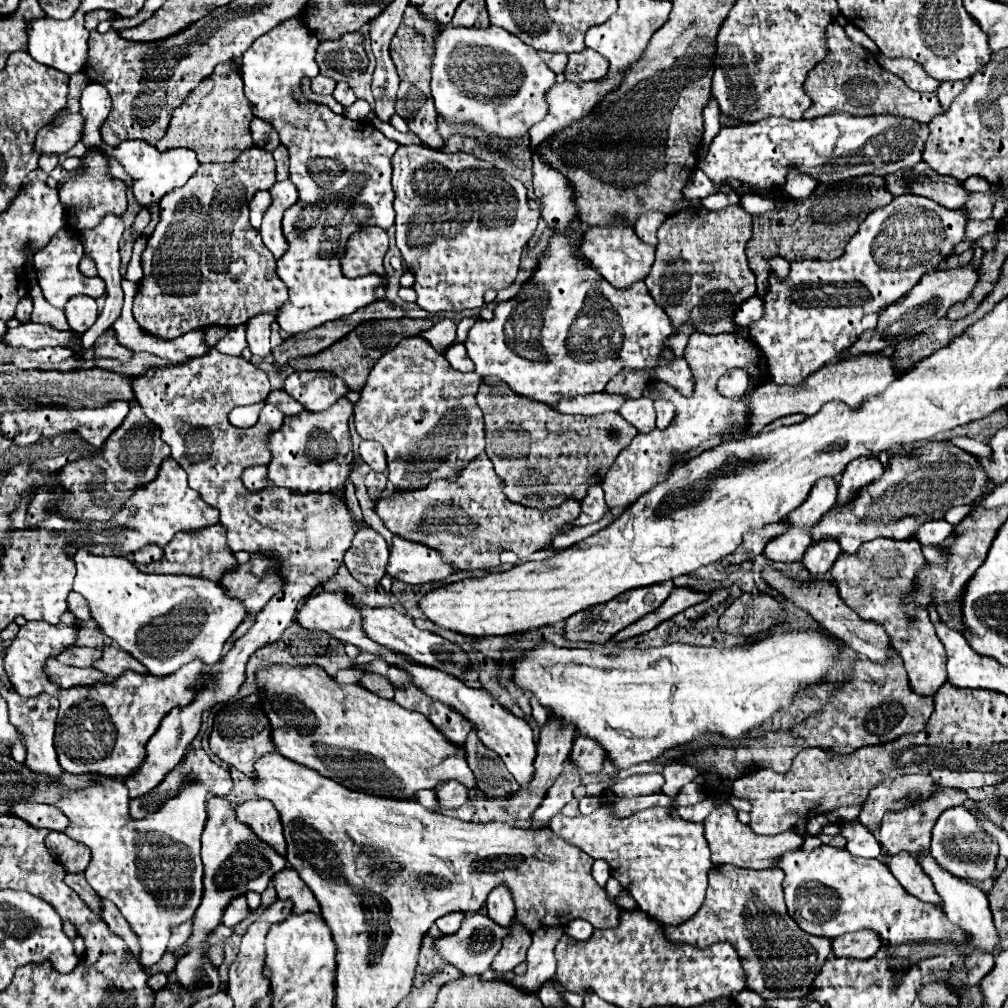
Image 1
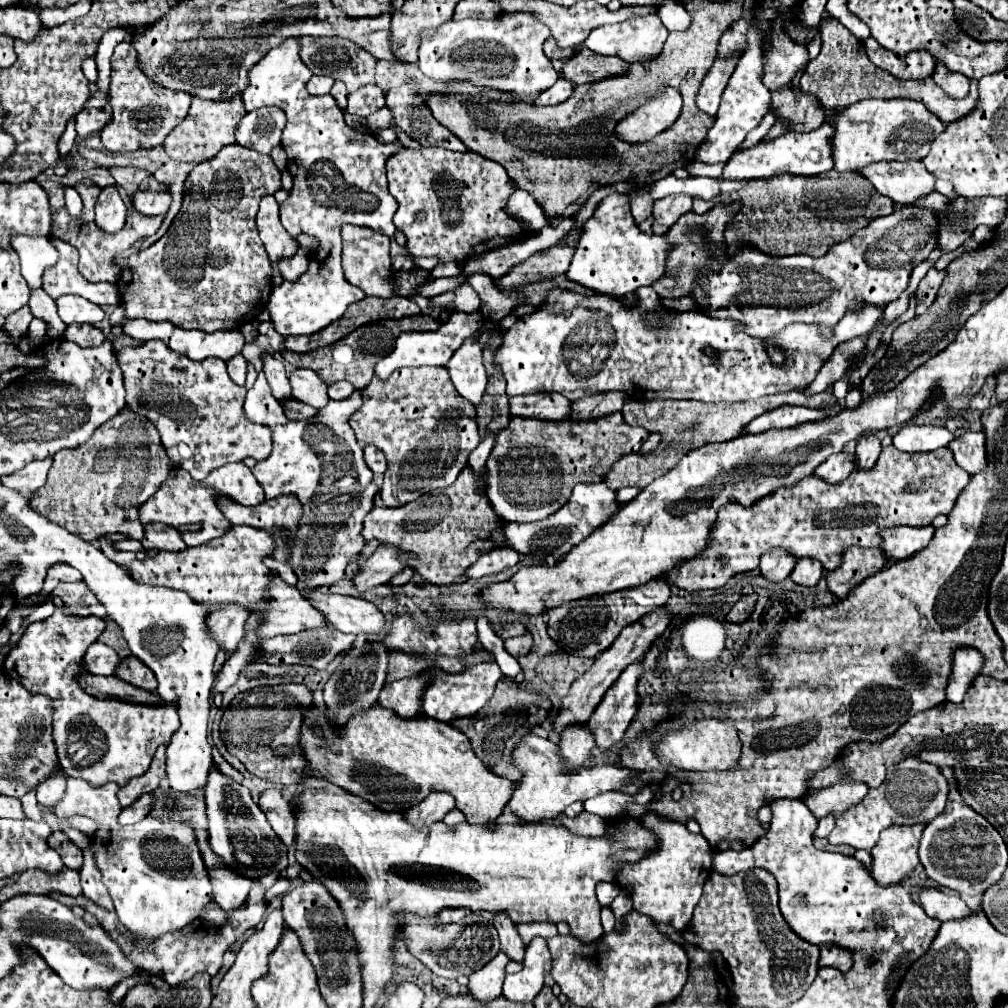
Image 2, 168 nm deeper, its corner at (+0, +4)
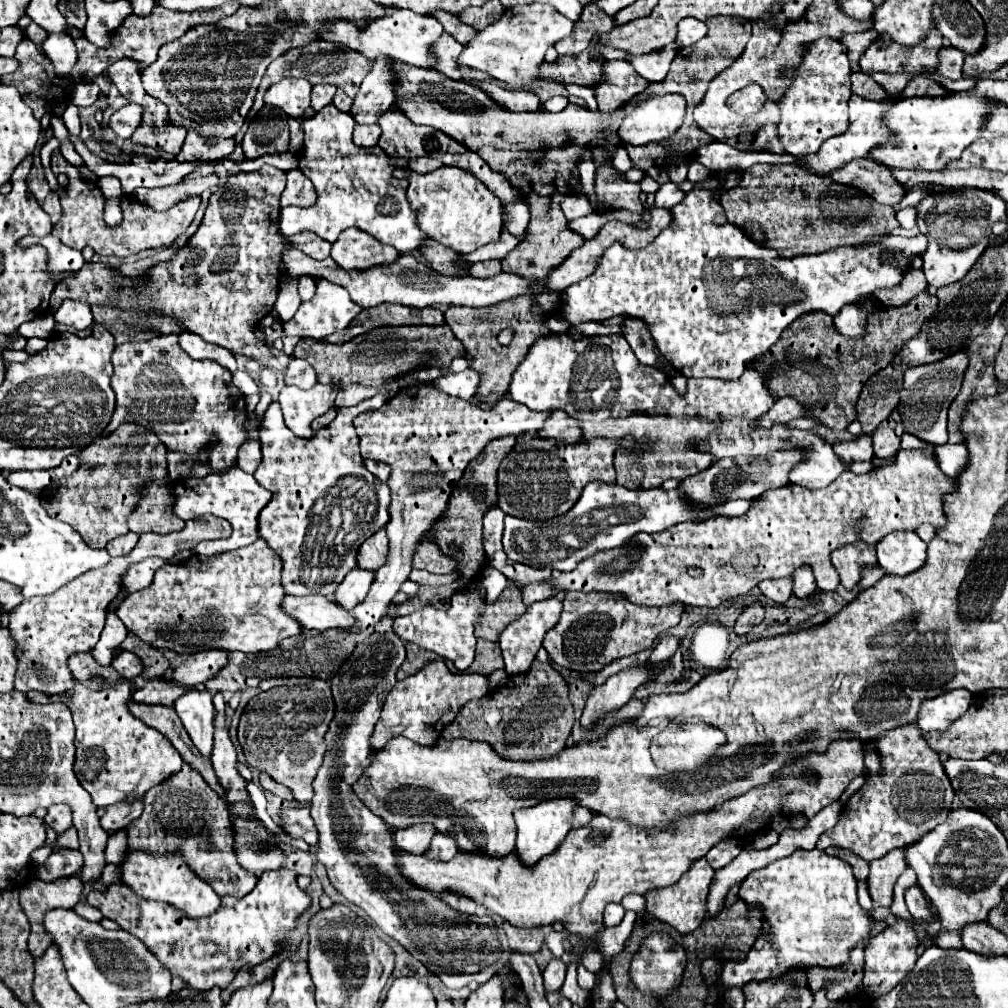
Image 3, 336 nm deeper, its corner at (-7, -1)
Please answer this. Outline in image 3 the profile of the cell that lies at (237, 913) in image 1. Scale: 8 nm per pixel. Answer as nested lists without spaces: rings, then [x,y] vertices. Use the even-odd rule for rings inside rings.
[[[185,763],[179,773],[149,789],[143,805],[143,815],[127,827],[127,851],[151,851],[153,855],[179,851],[195,873],[225,873],[209,881],[219,897],[243,897],[253,891],[257,875],[245,871],[237,861],[227,803],[203,783],[203,777],[191,765]]]

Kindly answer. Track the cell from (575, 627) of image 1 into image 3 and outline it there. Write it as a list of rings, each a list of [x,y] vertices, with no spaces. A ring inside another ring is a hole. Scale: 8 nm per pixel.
[[[567,593],[563,599],[563,613],[557,623],[557,627],[545,637],[543,647],[547,649],[549,657],[553,663],[559,667],[565,667],[569,671],[577,673],[597,673],[611,661],[627,655],[641,653],[653,645],[653,641],[659,637],[659,633],[675,627],[681,619],[683,605],[681,603],[671,603],[665,607],[641,607],[633,605],[623,597],[617,595],[607,595],[607,593]]]

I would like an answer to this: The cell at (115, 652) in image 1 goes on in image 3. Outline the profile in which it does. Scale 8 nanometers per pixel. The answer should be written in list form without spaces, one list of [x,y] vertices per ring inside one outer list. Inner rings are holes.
[[[149,679],[143,689],[137,689],[133,695],[135,703],[147,703],[147,705],[167,705],[171,707],[175,699],[183,695],[183,687],[175,685],[167,679]]]

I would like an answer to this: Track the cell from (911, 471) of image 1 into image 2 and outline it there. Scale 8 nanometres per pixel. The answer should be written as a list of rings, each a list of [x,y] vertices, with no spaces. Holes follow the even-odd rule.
[[[886,446],[880,452],[880,458],[872,470],[854,470],[846,480],[834,486],[826,486],[816,476],[808,476],[802,482],[798,482],[792,488],[780,488],[774,494],[768,494],[760,502],[744,508],[738,504],[728,504],[720,508],[718,518],[712,528],[710,546],[696,558],[684,562],[680,568],[670,570],[666,574],[672,584],[696,592],[706,588],[720,588],[724,586],[734,574],[738,572],[750,572],[758,566],[758,560],[764,552],[768,552],[774,546],[790,550],[796,558],[808,556],[822,562],[824,570],[834,570],[840,566],[842,550],[848,546],[880,546],[880,530],[892,528],[892,526],[926,526],[930,524],[938,514],[948,514],[958,498],[958,494],[968,486],[970,474],[966,470],[960,470],[956,466],[952,452],[948,448],[938,448],[934,452],[902,452],[894,446]]]

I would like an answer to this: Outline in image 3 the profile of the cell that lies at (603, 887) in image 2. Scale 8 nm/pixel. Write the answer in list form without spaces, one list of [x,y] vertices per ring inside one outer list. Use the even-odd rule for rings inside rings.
[[[609,903],[605,907],[605,913],[603,913],[603,923],[605,927],[615,927],[623,921],[623,915],[625,915],[625,909],[619,905],[619,903]]]

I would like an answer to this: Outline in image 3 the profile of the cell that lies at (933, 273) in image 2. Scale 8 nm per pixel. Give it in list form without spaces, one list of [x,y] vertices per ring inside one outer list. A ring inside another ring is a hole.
[[[925,291],[903,307],[881,307],[879,319],[877,315],[867,319],[867,335],[863,335],[863,339],[845,339],[845,335],[835,331],[831,315],[823,311],[809,311],[807,315],[795,319],[795,323],[783,331],[779,341],[763,357],[753,361],[751,367],[767,367],[767,357],[769,361],[775,361],[777,369],[773,369],[771,377],[767,377],[767,387],[771,387],[771,393],[779,395],[779,399],[799,399],[799,403],[809,409],[807,417],[833,431],[841,431],[847,429],[847,425],[857,417],[855,403],[863,383],[881,367],[887,367],[905,341],[917,335],[921,325],[935,311],[937,297],[927,295]]]

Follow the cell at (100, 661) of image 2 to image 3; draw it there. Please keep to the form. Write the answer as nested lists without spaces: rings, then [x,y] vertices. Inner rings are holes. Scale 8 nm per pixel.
[[[123,651],[123,653],[119,653],[113,659],[113,669],[119,675],[123,675],[125,679],[133,679],[133,677],[137,677],[137,675],[143,673],[143,663],[141,663],[141,659],[135,653]]]

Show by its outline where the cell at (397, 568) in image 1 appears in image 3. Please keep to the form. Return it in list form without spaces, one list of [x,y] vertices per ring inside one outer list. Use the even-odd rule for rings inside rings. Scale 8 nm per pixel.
[[[353,569],[347,573],[343,583],[339,583],[337,591],[333,593],[333,601],[339,603],[339,607],[345,607],[351,611],[357,603],[361,603],[375,579],[373,571],[363,571],[363,569]]]

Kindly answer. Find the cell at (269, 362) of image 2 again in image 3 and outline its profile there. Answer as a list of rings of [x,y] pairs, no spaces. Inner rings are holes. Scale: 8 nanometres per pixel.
[[[317,383],[309,391],[285,385],[279,395],[285,425],[297,437],[311,439],[315,435],[315,431],[311,429],[311,423],[333,407],[335,395],[337,395],[337,387],[333,385],[329,387],[329,385]]]

